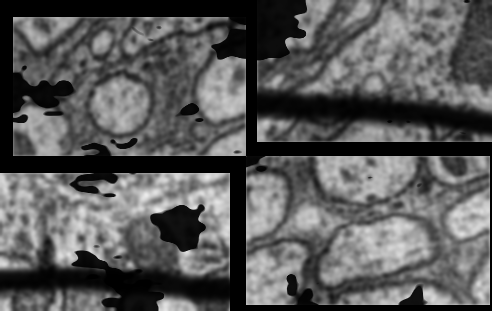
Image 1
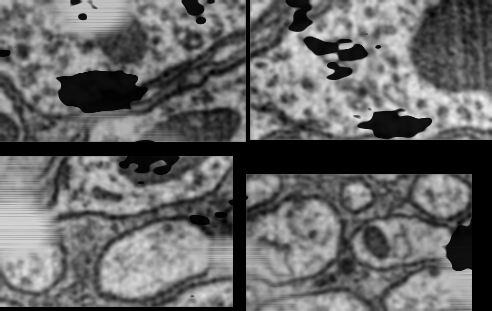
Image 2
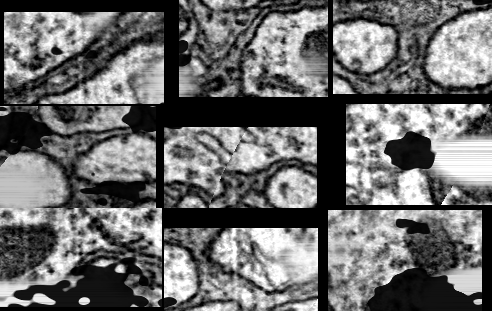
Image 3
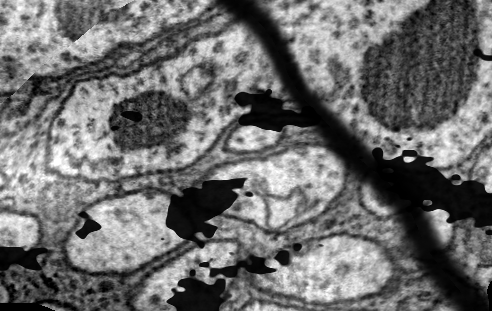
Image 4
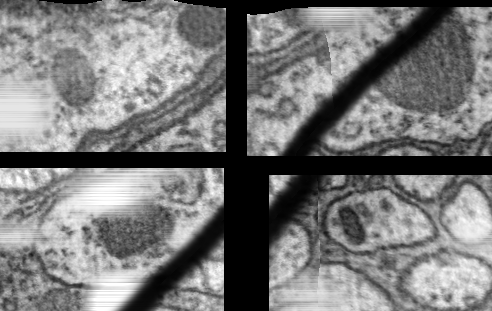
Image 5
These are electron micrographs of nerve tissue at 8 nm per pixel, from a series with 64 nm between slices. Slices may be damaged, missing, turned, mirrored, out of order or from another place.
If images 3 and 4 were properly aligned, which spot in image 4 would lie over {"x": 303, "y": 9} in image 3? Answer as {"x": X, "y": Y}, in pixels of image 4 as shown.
{"x": 112, "y": 80}

